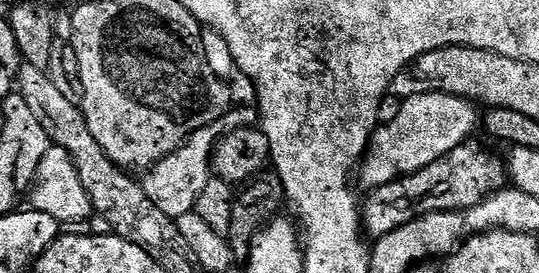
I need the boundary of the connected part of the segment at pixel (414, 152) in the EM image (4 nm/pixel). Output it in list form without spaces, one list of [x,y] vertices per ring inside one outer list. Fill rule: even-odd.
[[[445,92],[418,94],[403,101],[398,118],[389,124],[380,124],[372,133],[368,149],[358,168],[358,180],[371,190],[386,182],[394,182],[400,176],[417,172],[422,166],[430,166],[442,154],[450,154],[458,145],[465,143],[472,131],[478,128],[477,105],[461,96]]]

